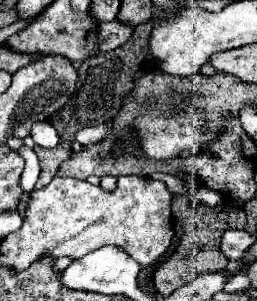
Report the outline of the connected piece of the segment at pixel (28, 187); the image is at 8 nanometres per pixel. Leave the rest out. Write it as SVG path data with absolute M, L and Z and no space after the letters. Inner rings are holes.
M26 145L20 147L20 155L22 155L24 161L26 161L26 167L24 167L22 175L20 175L20 187L22 187L22 191L32 191L34 185L36 185L36 181L38 181L38 175L40 175L38 157L36 157L36 153L34 153L30 147L26 147Z

